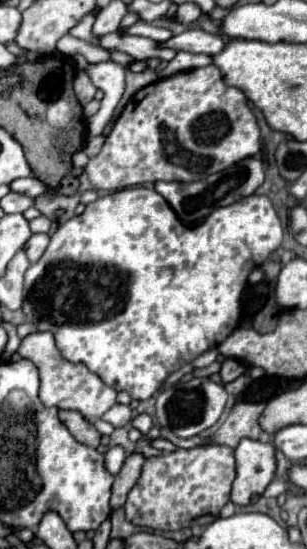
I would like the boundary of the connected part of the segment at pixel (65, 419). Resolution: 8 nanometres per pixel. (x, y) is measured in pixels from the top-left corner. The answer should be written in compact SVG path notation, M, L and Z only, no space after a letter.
M59 411L59 419L79 443L89 445L89 447L99 445L99 439L101 439L99 431L81 413L77 413L77 411Z

